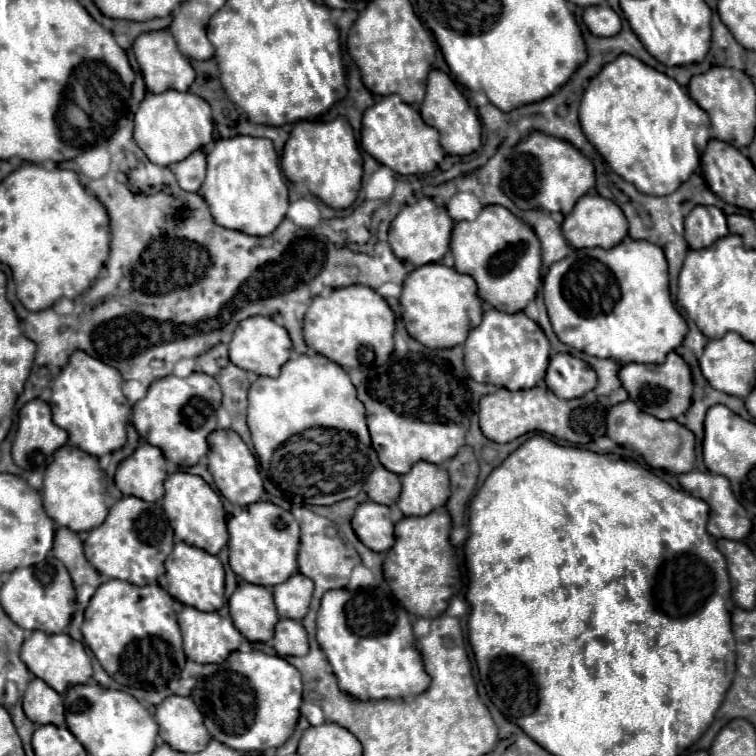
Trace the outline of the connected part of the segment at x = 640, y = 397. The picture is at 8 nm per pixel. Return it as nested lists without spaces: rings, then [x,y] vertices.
[[[669,352],[663,364],[625,364],[619,370],[619,378],[623,388],[629,392],[629,398],[637,406],[661,420],[679,418],[691,406],[691,392],[693,392],[691,372],[685,360],[675,352]]]

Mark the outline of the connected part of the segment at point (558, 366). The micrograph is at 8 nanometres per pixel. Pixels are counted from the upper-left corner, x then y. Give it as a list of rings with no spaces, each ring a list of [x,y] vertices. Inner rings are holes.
[[[559,352],[551,358],[545,382],[555,396],[569,400],[569,398],[581,398],[583,394],[593,390],[597,386],[597,376],[593,368],[581,358]]]

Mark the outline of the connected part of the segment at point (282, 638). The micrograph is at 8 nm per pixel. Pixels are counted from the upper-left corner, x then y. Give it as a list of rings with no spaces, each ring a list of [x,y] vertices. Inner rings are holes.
[[[289,618],[279,620],[275,626],[273,648],[279,656],[305,656],[309,650],[309,640],[303,624]]]

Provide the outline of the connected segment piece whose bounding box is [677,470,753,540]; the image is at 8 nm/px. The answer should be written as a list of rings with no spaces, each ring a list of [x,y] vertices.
[[[691,470],[687,474],[679,474],[677,476],[681,488],[685,492],[689,492],[691,496],[697,496],[701,500],[705,500],[711,508],[711,518],[707,524],[707,532],[715,538],[729,538],[729,540],[743,540],[749,532],[751,532],[751,518],[747,514],[747,510],[737,502],[737,498],[731,492],[731,484],[725,476],[717,476],[711,472],[699,472],[699,470]]]

